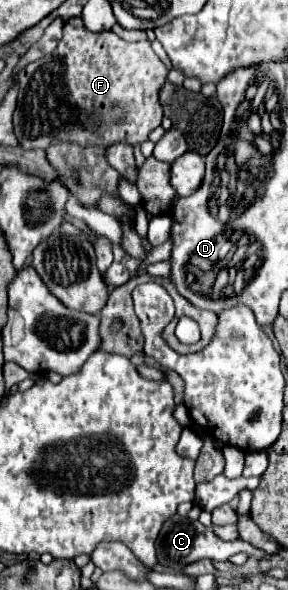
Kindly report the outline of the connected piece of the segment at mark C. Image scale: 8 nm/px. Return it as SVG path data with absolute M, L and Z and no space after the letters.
M174 515L170 517L160 535L158 535L158 543L156 543L156 553L158 553L158 561L174 571L180 571L184 565L192 563L192 561L198 561L198 559L212 559L212 561L222 561L222 559L228 559L232 557L234 553L240 553L240 551L246 551L250 557L254 557L256 561L264 561L270 557L270 553L242 541L242 539L236 539L232 543L226 543L222 541L214 531L212 527L204 527L200 521L190 521L188 517L182 517L182 515Z

